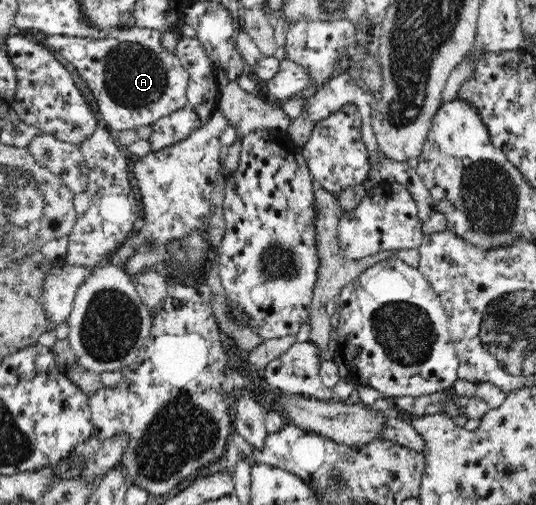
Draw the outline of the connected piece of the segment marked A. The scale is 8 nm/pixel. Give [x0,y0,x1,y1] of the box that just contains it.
[39,27,189,132]

